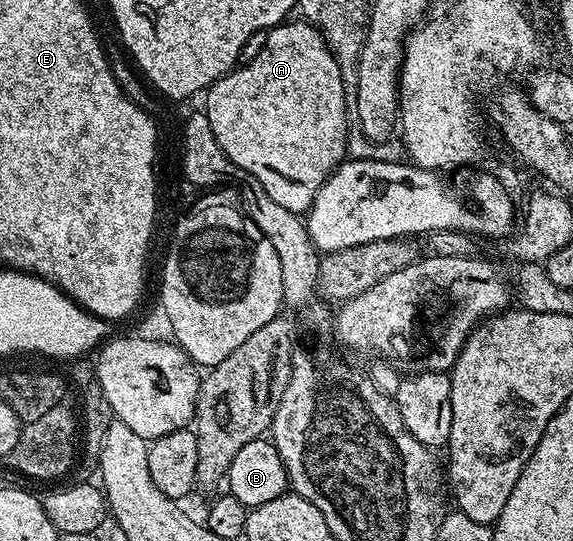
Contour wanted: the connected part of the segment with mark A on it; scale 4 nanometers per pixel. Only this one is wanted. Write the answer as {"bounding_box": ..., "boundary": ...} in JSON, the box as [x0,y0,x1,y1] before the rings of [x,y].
{"bounding_box":[206,19,350,214],"boundary":[[[303,19],[285,20],[267,30],[264,46],[253,55],[252,61],[220,77],[206,91],[206,112],[214,139],[235,165],[242,167],[258,183],[274,203],[291,213],[307,214],[318,191],[334,170],[345,160],[348,148],[350,105],[346,103],[342,75],[335,56],[328,48],[324,35]]]}

